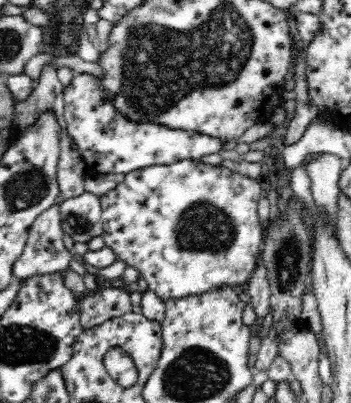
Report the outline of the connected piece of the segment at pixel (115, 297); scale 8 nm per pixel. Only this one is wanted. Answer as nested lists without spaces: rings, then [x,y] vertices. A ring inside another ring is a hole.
[[[122,283],[109,284],[94,293],[83,295],[80,301],[80,323],[90,329],[113,317],[131,312],[131,293]]]

